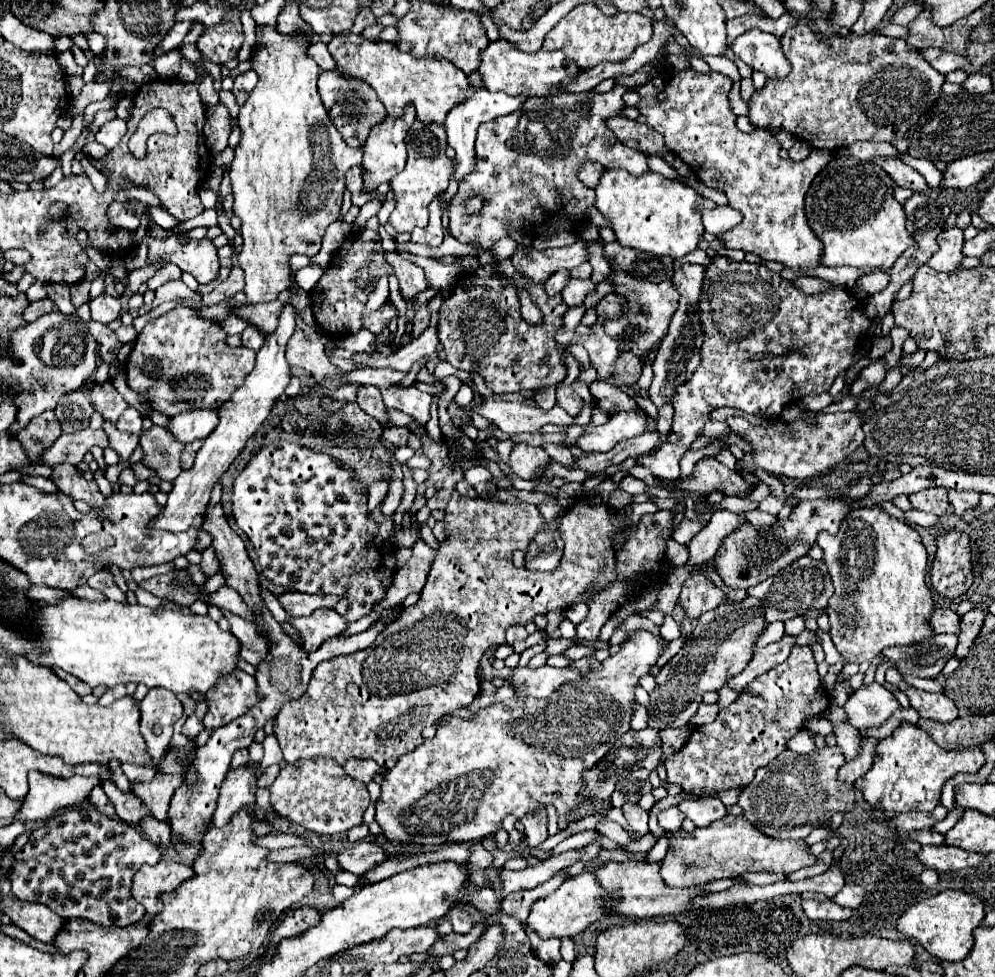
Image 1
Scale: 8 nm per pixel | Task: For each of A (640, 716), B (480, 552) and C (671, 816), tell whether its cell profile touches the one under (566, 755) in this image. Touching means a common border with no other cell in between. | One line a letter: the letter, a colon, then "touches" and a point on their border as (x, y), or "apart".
A: touches (632, 714)
B: touches (406, 754)
C: apart

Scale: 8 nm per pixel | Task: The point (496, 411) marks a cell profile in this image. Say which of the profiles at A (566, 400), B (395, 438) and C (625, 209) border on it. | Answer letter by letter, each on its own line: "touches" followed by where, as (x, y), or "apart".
A: touches (565, 410)
B: apart
C: apart

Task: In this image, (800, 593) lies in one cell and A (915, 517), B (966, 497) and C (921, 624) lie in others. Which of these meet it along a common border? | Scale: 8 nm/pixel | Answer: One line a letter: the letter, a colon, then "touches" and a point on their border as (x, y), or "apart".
A: apart
B: apart
C: touches (831, 581)

